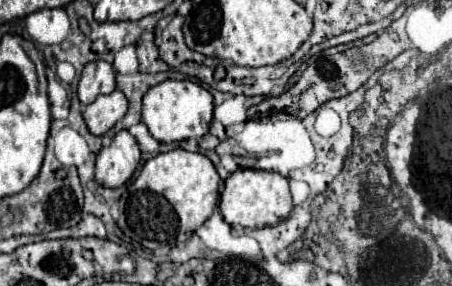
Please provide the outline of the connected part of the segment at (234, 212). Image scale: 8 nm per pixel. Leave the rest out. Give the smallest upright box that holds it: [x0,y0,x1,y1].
[220,168,294,228]

